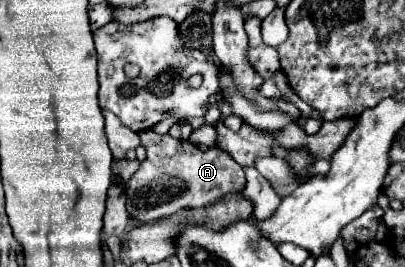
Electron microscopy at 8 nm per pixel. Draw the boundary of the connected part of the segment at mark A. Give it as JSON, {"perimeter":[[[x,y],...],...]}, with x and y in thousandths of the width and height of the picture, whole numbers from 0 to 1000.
{"perimeter":[[[370,483],[346,498],[346,521],[360,551],[360,596],[316,678],[306,723],[316,813],[336,813],[360,843],[444,783],[523,768],[573,715],[598,715],[607,693],[598,625],[548,558],[499,566],[474,528],[430,521],[425,506],[390,506]]]}

